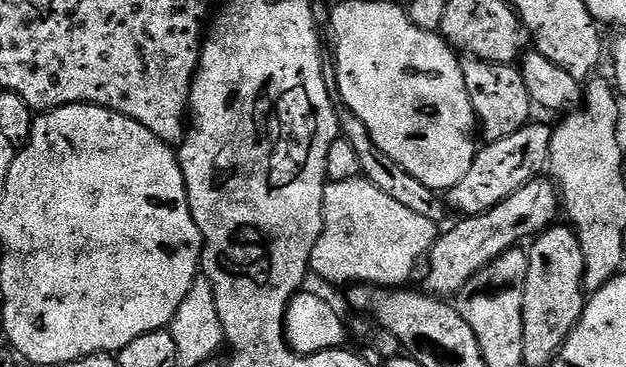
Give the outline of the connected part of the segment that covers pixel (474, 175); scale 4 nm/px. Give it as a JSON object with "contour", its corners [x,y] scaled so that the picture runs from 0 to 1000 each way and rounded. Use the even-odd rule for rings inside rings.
{"contour":[[[843,330],[826,360],[810,365],[792,387],[778,387],[760,406],[756,458],[749,458],[740,488],[730,490],[730,501],[724,501],[724,512],[712,520],[711,540],[720,548],[724,569],[735,572],[732,580],[740,589],[772,583],[819,534],[819,523],[839,512],[839,501],[863,482],[875,460],[883,354],[879,341],[866,343],[855,330]]]}

